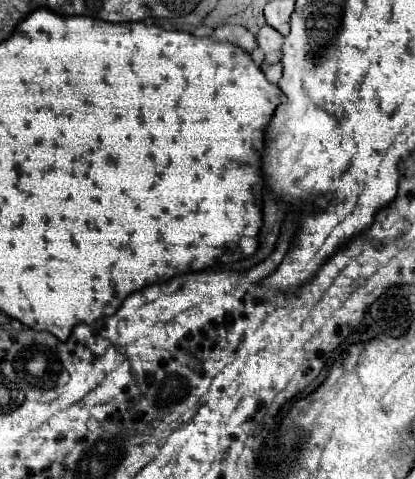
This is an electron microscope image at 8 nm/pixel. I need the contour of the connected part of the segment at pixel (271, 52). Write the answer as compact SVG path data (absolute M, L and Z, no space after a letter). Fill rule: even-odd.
M265 25L259 33L257 33L257 41L259 47L265 53L265 61L267 63L279 63L281 61L281 47L283 47L283 35L279 31L275 31L273 27Z

